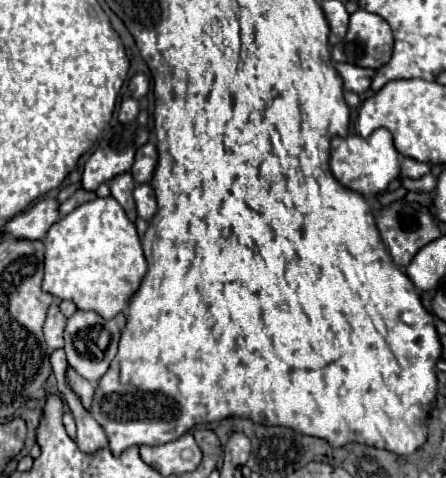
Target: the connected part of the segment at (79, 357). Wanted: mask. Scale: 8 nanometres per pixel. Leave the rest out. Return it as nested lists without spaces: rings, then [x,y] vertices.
[[[76,311],[68,319],[68,325],[64,329],[64,341],[66,341],[64,351],[68,355],[70,367],[74,367],[78,371],[78,375],[82,375],[84,379],[88,379],[92,383],[100,381],[100,377],[106,373],[106,369],[110,367],[110,361],[116,355],[120,333],[122,333],[124,325],[126,325],[124,323],[124,313],[106,321],[94,311]]]

